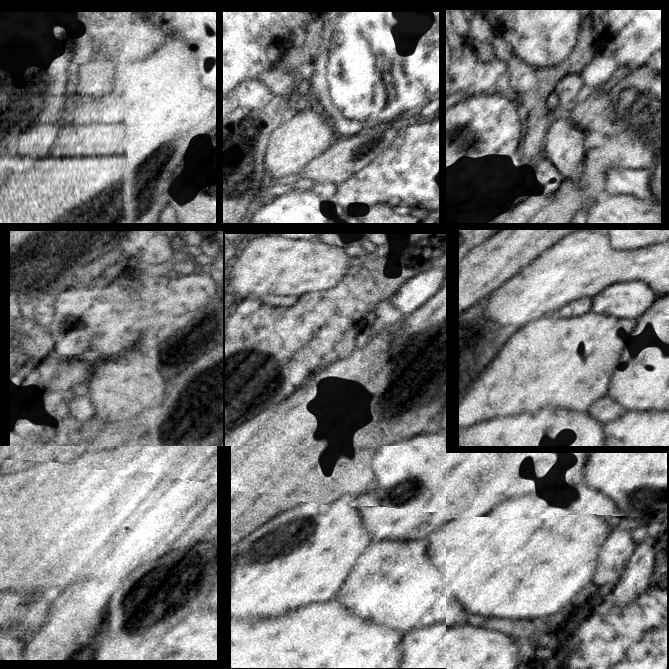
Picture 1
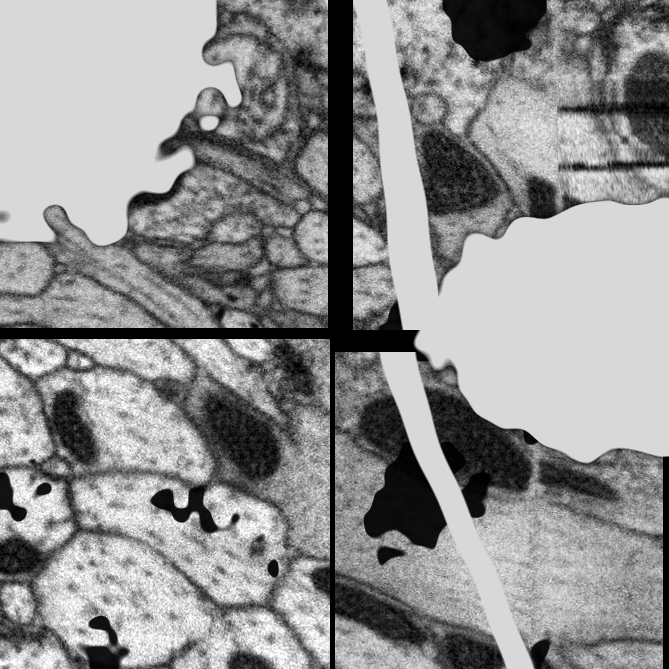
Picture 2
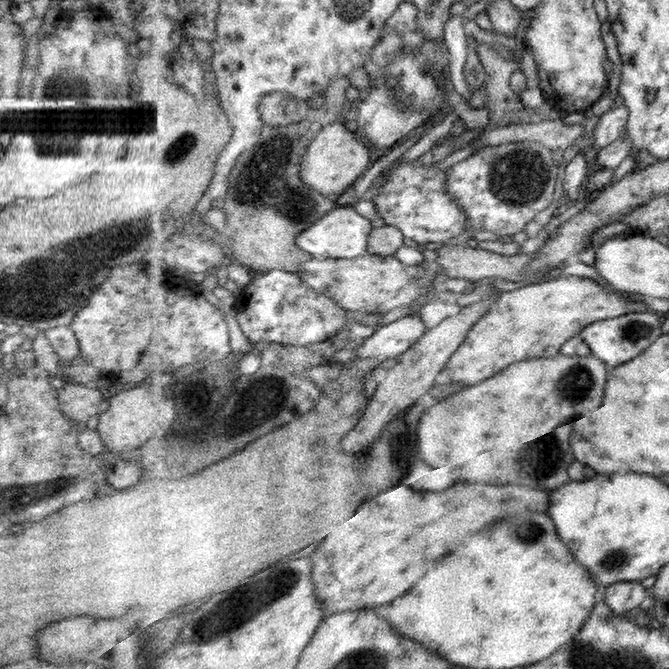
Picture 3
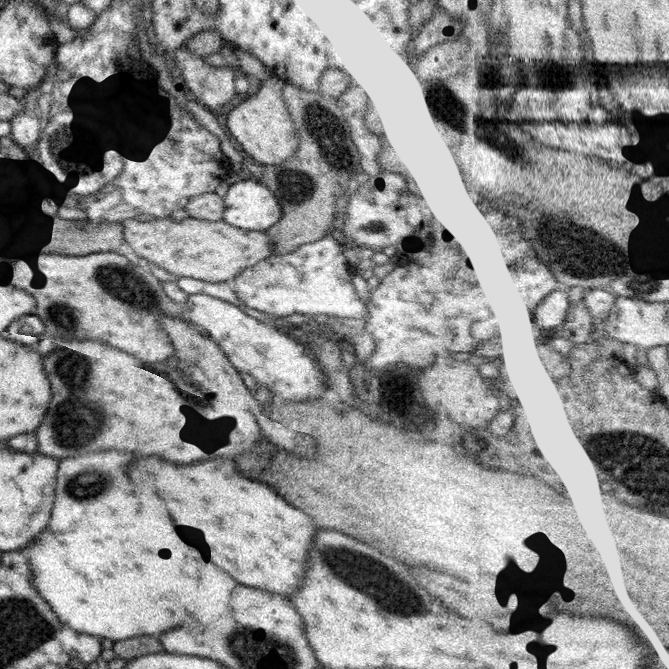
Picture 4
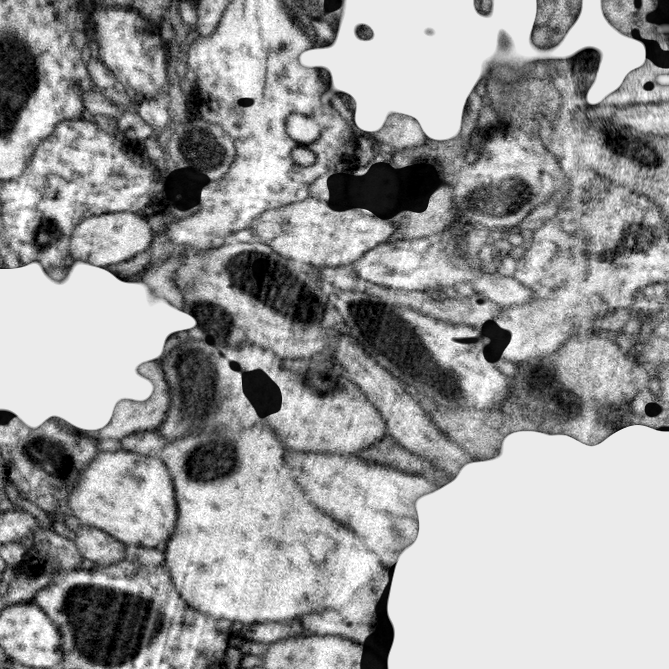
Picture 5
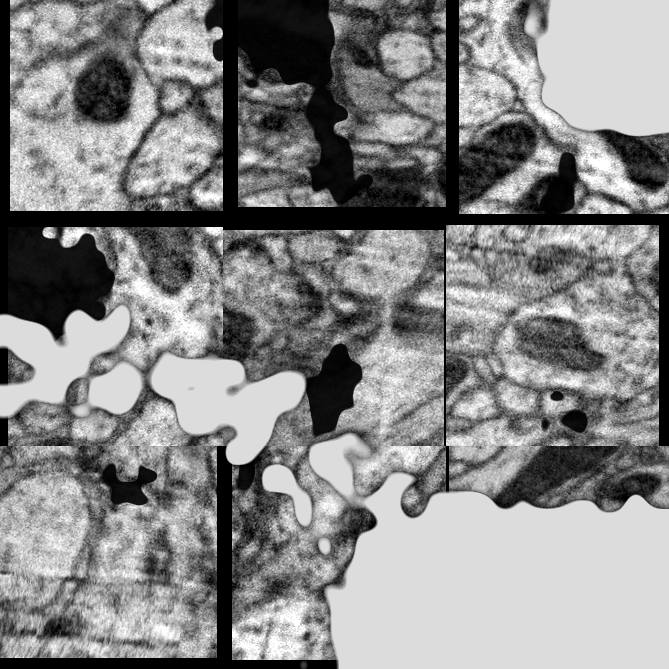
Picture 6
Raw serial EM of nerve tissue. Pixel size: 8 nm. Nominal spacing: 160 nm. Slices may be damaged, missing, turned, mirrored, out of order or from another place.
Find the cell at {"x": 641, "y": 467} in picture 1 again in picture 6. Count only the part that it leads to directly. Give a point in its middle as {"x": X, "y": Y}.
{"x": 180, "y": 148}

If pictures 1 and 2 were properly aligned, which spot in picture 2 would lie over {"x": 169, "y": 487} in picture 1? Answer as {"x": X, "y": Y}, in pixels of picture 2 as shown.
{"x": 452, "y": 554}

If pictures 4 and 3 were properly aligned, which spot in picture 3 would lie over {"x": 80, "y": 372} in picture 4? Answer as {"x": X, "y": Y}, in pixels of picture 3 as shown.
{"x": 554, "y": 392}

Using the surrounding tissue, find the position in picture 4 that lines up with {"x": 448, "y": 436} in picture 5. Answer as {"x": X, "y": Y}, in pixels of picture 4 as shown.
{"x": 335, "y": 464}

